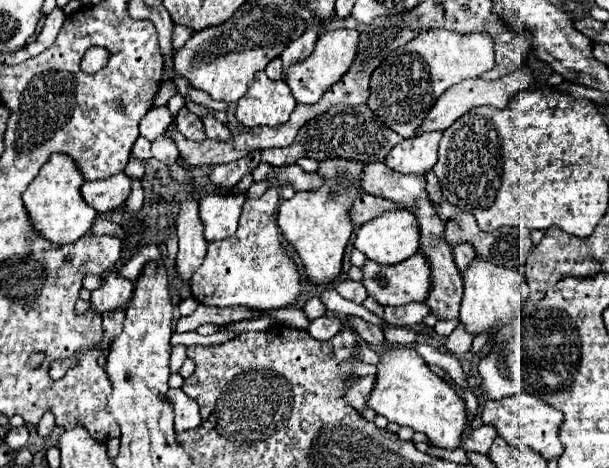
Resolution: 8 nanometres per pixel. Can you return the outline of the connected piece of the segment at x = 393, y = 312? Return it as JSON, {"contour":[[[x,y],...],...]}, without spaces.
{"contour":[[[367,298],[363,302],[363,306],[373,312],[375,316],[379,316],[381,320],[385,320],[385,324],[389,326],[417,326],[423,322],[423,318],[429,314],[429,306],[427,304],[407,304],[407,306],[381,306],[375,298]]]}

